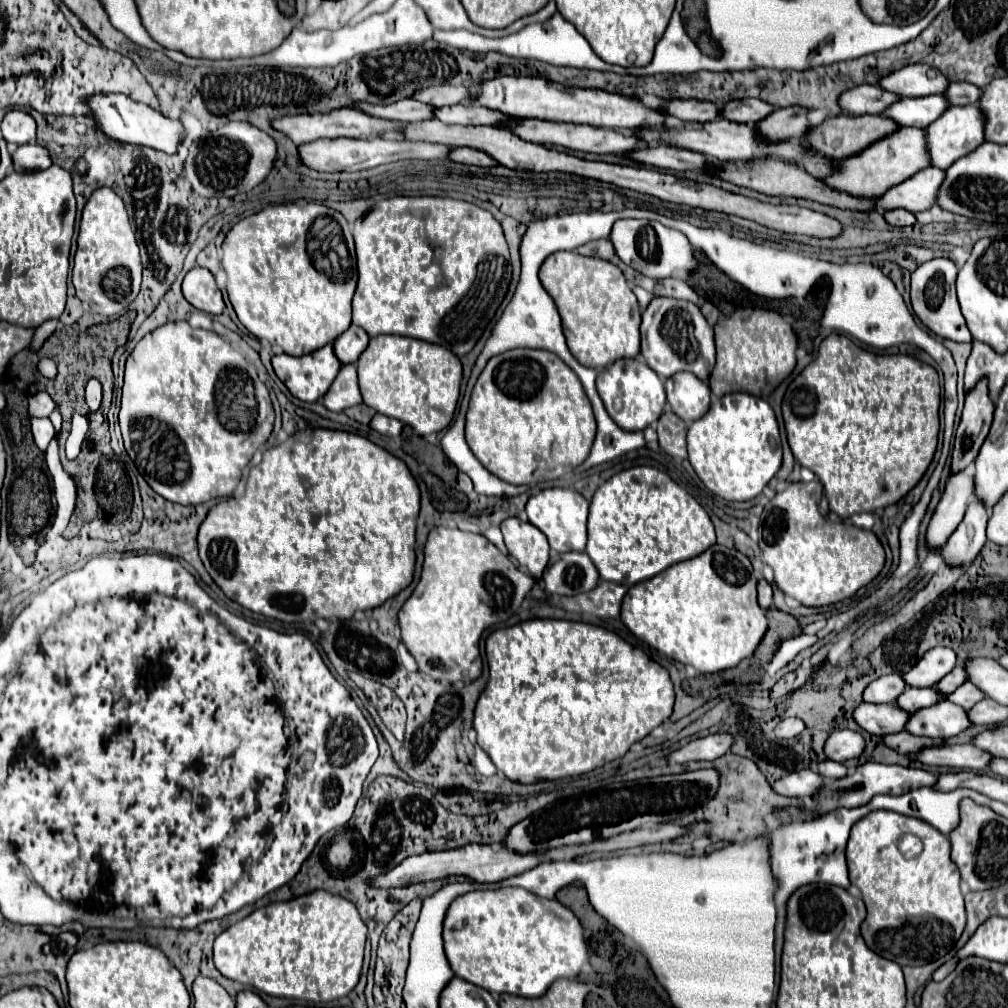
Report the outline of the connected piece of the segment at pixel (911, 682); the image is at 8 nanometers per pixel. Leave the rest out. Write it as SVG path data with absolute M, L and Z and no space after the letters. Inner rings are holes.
M932 648L908 674L904 674L904 680L908 682L908 686L928 688L928 686L938 684L948 672L952 672L954 666L956 666L954 650Z

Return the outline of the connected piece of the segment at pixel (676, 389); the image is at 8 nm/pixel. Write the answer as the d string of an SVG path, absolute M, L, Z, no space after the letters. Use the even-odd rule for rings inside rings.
M674 374L668 378L666 394L668 404L680 418L684 418L684 422L702 418L710 408L710 388L694 374Z

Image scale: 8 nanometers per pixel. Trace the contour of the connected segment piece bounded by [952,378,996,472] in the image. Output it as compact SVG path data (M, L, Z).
M980 378L980 382L976 382L976 386L966 394L952 450L952 472L964 470L978 456L978 450L988 436L994 408L994 400L988 394L988 382L986 378Z

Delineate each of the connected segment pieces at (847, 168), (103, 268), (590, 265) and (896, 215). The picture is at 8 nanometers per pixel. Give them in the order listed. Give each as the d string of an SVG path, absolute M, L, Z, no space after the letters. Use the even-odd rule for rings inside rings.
M900 128L896 134L890 134L888 138L872 144L864 154L858 154L856 158L846 158L836 162L838 172L828 178L828 186L838 190L848 190L848 194L884 194L892 186L902 184L916 172L932 166L928 148L926 148L926 130L924 128Z
M102 186L92 192L82 210L78 250L72 272L76 296L82 302L88 302L92 312L98 312L102 316L116 316L134 302L140 290L140 280L142 280L140 252L136 236L128 222L124 202L112 188Z
M556 252L546 258L544 266L540 268L540 280L546 292L556 302L562 326L566 334L568 348L572 350L574 358L588 368L604 368L614 364L620 358L636 358L640 354L640 310L634 292L628 288L624 274L612 262L602 258L588 258L580 256L578 252Z
M886 210L884 218L892 226L910 226L916 222L916 216L908 210Z

